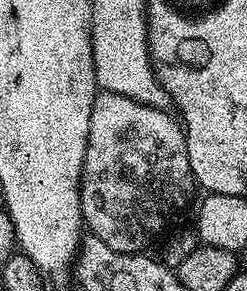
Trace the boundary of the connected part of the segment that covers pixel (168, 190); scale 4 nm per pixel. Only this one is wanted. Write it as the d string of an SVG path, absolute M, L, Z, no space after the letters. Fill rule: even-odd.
M102 92L94 98L92 118L88 122L82 181L78 187L82 222L89 235L100 238L104 246L112 246L112 250L117 252L138 254L149 249L146 247L165 230L166 219L190 200L194 175L188 162L186 133L181 123L168 113L132 98L124 98L124 94Z

